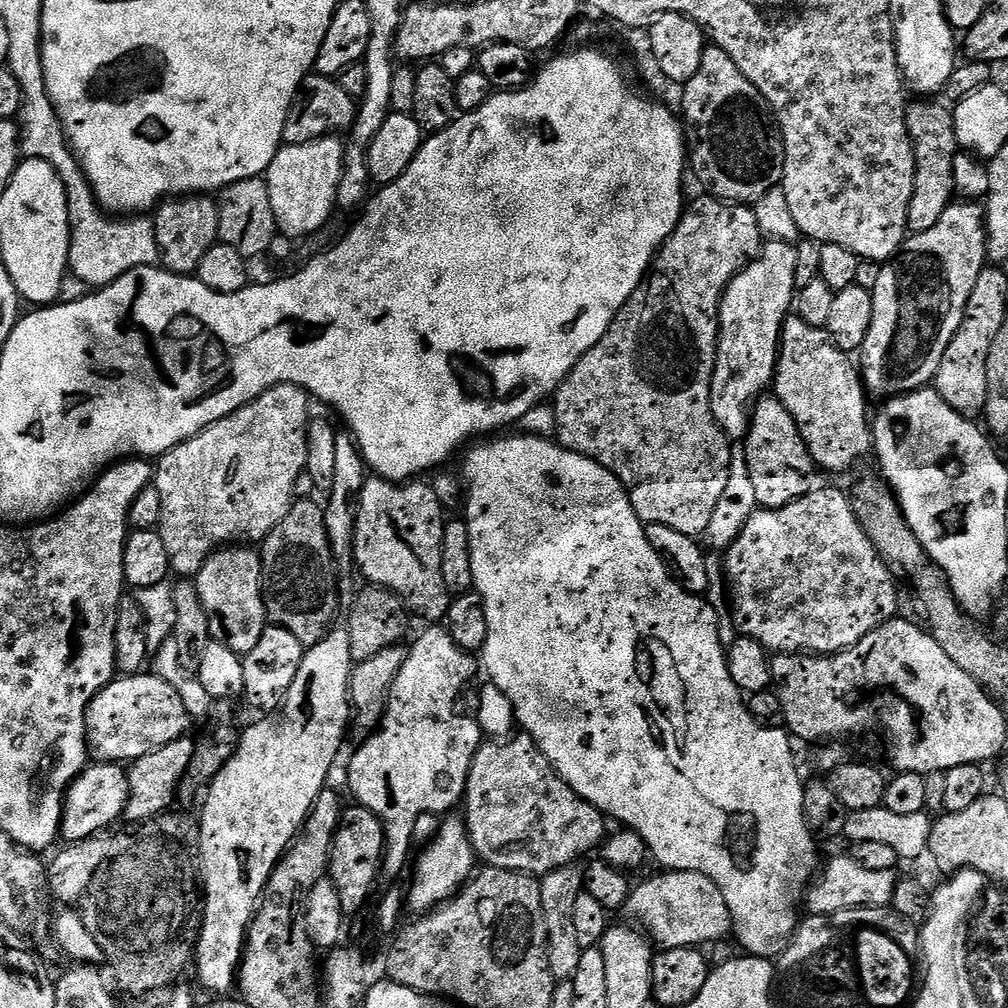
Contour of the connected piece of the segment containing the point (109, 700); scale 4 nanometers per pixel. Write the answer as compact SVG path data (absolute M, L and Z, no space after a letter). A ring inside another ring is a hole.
M155 674L139 676L121 675L113 678L90 702L88 707L88 747L91 755L100 762L131 762L150 754L155 748L179 740L189 731L190 717L182 698L170 682Z

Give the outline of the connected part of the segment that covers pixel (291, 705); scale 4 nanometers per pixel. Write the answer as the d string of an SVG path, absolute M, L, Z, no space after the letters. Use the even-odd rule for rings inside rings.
M333 627L320 641L311 645L298 666L294 682L283 704L275 712L260 718L253 728L239 733L236 752L211 784L203 797L204 809L198 815L200 855L198 872L202 877L202 919L194 940L194 968L200 984L208 994L228 994L238 980L240 957L248 926L256 915L270 874L276 863L292 846L293 840L308 820L310 810L320 792L325 791L328 775L336 764L336 755L344 744L344 731L350 728L354 709L350 703L350 685L354 661L350 654L347 627Z

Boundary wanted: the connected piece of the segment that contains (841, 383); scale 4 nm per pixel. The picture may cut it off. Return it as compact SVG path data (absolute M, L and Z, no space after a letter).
M795 314L784 319L784 328L780 332L780 356L776 360L774 395L780 399L782 406L786 406L786 410L790 410L790 418L794 418L817 469L848 472L867 452L869 455L873 451L870 412L868 416L870 400L853 357L838 350L825 329L810 326Z

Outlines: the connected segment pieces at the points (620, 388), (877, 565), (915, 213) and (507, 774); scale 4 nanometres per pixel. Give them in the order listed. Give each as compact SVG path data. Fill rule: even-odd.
M707 194L701 195L701 200L696 200L687 205L686 211L681 216L678 226L674 230L674 234L670 234L670 238L666 238L666 242L661 246L656 254L656 259L652 262L652 267L648 270L648 275L644 277L644 281L640 283L634 290L634 294L622 306L622 310L612 320L612 325L606 330L606 334L600 339L595 346L587 352L578 363L572 367L570 374L560 383L559 388L554 393L554 407L556 410L556 430L555 439L564 448L568 448L572 452L582 454L586 458L590 458L594 462L598 462L606 470L610 470L622 482L624 489L628 491L630 502L634 506L634 510L638 514L638 518L647 526L650 524L661 524L662 526L670 526L670 530L678 530L678 534L686 534L687 536L703 537L706 525L710 522L710 518L714 514L714 509L718 507L718 502L722 499L722 493L726 491L726 482L730 482L730 462L732 461L733 445L730 443L730 437L722 431L718 426L718 422L714 418L714 410L710 406L710 386L712 385L712 375L714 374L714 366L716 365L716 347L718 346L718 334L720 333L720 299L724 296L724 290L728 287L728 283L735 278L747 266L747 264L755 257L759 256L762 247L762 237L760 227L758 226L758 218L756 217L755 207L747 204L733 204L727 200L717 200L715 196Z
M817 487L810 494L790 502L785 508L760 508L746 522L742 534L738 534L736 541L730 545L723 553L722 572L726 577L726 592L732 595L732 613L730 619L735 631L741 636L749 636L758 641L764 648L772 654L831 654L833 652L844 652L850 646L862 642L866 634L870 634L879 626L885 624L887 620L893 619L896 612L896 588L898 581L892 576L887 564L882 562L882 558L874 550L870 538L866 538L866 530L858 522L858 518L852 509L851 499L844 496L836 488Z
M916 98L904 109L908 137L912 139L912 149L916 159L916 177L914 178L914 194L910 198L910 214L908 215L908 231L915 234L930 230L938 218L946 214L946 210L954 202L956 186L954 182L954 158L958 153L956 143L956 117L947 103L935 104L932 98Z
M527 734L519 735L492 738L481 743L470 766L462 801L462 819L472 841L472 851L481 861L485 860L483 863L487 867L526 872L542 878L548 872L575 865L579 856L595 853L606 836L606 817L556 773L546 754L542 754L540 747Z

